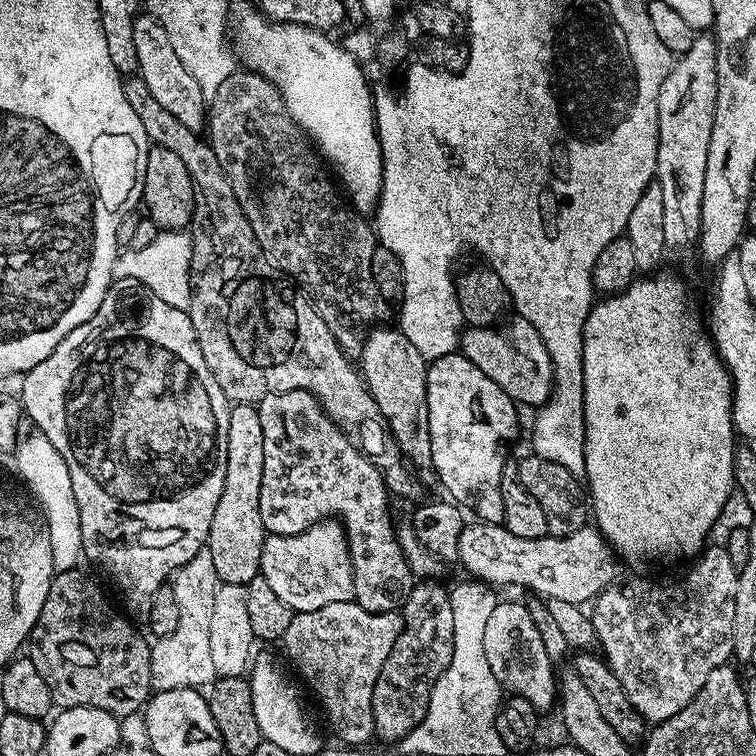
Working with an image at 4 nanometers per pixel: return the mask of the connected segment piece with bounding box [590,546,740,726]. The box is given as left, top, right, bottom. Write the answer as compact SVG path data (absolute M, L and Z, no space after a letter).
M720 546L720 548L705 547L702 555L696 562L696 596L687 596L676 584L628 584L625 588L613 586L604 589L596 597L590 608L592 625L596 631L596 642L599 651L602 653L604 659L607 660L608 665L614 670L614 674L618 678L622 690L626 690L626 694L630 698L634 710L645 722L652 726L661 724L663 720L674 718L674 714L678 714L678 710L682 710L687 706L696 697L698 690L702 690L702 686L706 686L706 677L713 670L718 670L718 666L729 663L733 659L734 597L738 595L740 569L734 566L734 562L730 562L730 554L727 547L724 546Z

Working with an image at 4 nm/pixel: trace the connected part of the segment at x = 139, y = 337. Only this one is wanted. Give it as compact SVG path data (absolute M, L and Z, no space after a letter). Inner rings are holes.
M134 278L113 279L94 318L82 322L78 330L70 330L70 334L66 334L66 338L58 342L50 358L38 362L38 366L23 373L23 380L24 385L18 391L23 415L27 419L29 416L40 427L37 428L39 435L46 437L54 450L58 450L58 454L66 458L66 470L70 470L70 486L74 486L74 502L78 502L83 555L87 559L89 556L98 567L105 568L112 575L113 582L124 591L129 617L136 618L139 612L140 615L147 613L154 590L165 587L169 577L206 547L210 522L214 519L218 498L222 498L222 482L226 478L226 426L230 426L230 401L218 386L218 382L214 382L214 374L210 374L206 358L202 358L202 346L198 346L198 338L194 334L194 326L187 311L162 302L158 294L154 294Z

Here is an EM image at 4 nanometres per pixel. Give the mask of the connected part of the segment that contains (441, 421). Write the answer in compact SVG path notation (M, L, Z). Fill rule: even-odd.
M453 350L453 352L445 351L439 358L428 364L428 373L426 374L426 406L428 407L428 413L430 414L430 450L432 451L432 463L431 467L436 468L436 476L440 479L440 484L449 492L447 495L451 497L453 501L461 509L473 512L477 521L485 524L503 524L504 511L502 510L502 474L504 473L505 464L509 463L510 456L508 456L508 447L512 444L512 439L516 436L516 427L519 426L520 420L516 417L516 411L518 411L518 405L516 401L509 398L506 394L506 390L502 390L502 386L498 386L494 382L490 382L490 378L486 378L486 374L482 374L482 370L478 370L478 366L474 366L474 362L470 362L459 351Z

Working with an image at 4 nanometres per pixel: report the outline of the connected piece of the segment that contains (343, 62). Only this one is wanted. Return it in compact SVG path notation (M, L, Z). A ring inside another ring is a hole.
M249 6L244 8L240 13L235 13L234 16L234 51L238 57L239 63L243 65L247 71L257 72L267 78L270 83L282 94L282 100L286 102L286 110L294 118L294 122L299 128L304 129L309 140L318 149L321 157L325 161L336 163L335 175L340 175L339 183L344 183L343 191L350 197L351 207L355 208L361 214L369 214L368 212L375 213L380 202L380 191L382 190L382 154L380 153L380 139L376 133L376 105L374 103L374 88L373 85L368 85L368 80L364 77L361 61L355 60L349 52L344 49L343 43L331 40L327 31L319 28L307 28L305 24L277 24L270 22L268 17L263 12L257 10L255 7Z

